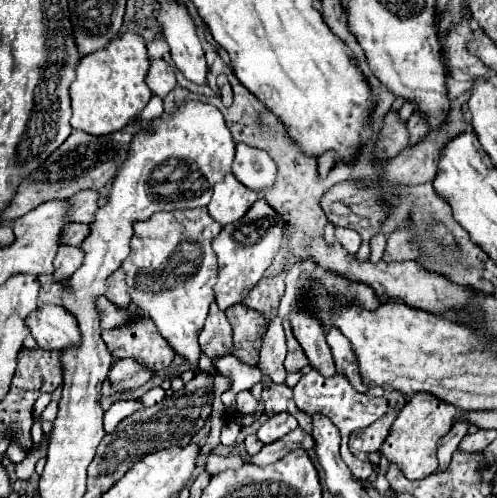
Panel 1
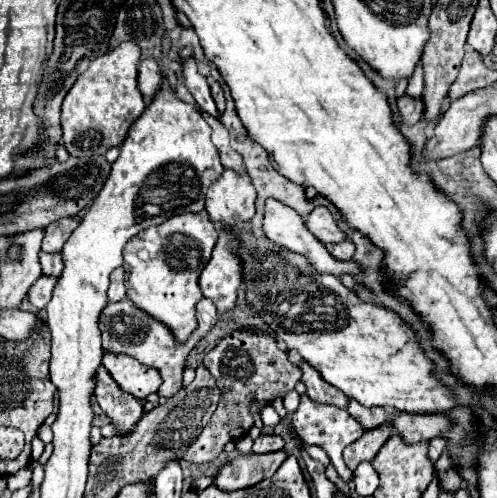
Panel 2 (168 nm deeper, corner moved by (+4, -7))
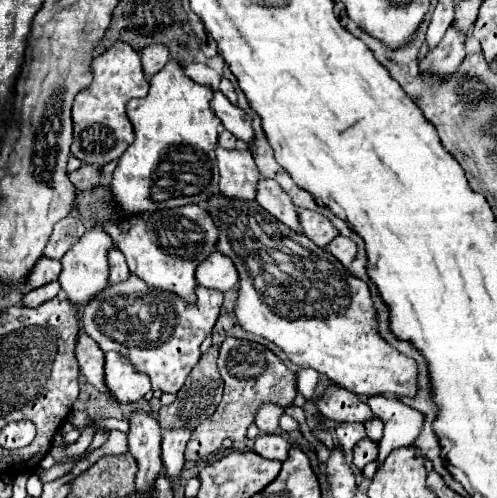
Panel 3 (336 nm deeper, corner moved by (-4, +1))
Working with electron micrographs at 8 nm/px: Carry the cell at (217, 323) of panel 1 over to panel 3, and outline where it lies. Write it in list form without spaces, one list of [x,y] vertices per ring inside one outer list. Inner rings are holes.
[[[130,276],[124,284],[112,284],[82,312],[86,334],[98,342],[104,352],[120,352],[132,360],[136,370],[146,372],[152,380],[152,390],[176,394],[192,368],[200,360],[200,344],[212,334],[220,316],[222,292],[196,288],[198,302],[186,304],[172,292],[148,288],[138,276]]]

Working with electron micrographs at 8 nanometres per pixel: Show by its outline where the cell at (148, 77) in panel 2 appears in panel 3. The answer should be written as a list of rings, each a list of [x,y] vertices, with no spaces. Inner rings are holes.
[[[150,44],[148,48],[140,50],[142,56],[142,66],[144,66],[144,74],[150,80],[156,72],[160,72],[166,62],[170,60],[170,52],[168,48],[164,48],[164,44]]]

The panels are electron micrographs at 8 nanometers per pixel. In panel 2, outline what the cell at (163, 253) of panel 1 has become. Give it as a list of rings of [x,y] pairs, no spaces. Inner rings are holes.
[[[208,212],[198,214],[178,214],[168,218],[160,226],[152,226],[140,234],[136,234],[128,244],[124,246],[124,272],[126,272],[126,290],[128,298],[134,300],[138,308],[154,316],[156,320],[164,322],[176,336],[178,342],[186,342],[188,336],[196,328],[196,302],[202,298],[202,290],[198,286],[198,276],[204,270],[204,266],[210,260],[212,248],[218,240],[218,232],[214,228],[214,222],[208,218]]]

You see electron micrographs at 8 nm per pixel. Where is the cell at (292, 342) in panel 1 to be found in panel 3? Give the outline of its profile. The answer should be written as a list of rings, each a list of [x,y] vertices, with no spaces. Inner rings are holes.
[[[228,336],[220,346],[218,370],[224,380],[224,398],[216,408],[214,416],[210,416],[204,424],[200,424],[191,434],[186,446],[185,460],[202,460],[222,448],[224,438],[234,442],[246,440],[246,430],[254,424],[258,410],[264,404],[276,404],[280,408],[288,408],[296,396],[296,372],[292,372],[272,350],[262,344],[238,340]]]

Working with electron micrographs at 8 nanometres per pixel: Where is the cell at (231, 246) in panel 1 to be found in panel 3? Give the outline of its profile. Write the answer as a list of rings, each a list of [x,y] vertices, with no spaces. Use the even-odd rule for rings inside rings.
[[[216,250],[196,268],[196,280],[200,286],[226,292],[238,284],[238,274],[232,260]]]

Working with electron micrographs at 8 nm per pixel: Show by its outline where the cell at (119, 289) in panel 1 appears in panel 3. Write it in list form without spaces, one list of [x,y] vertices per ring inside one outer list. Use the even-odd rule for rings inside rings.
[[[112,248],[108,262],[110,262],[110,284],[120,284],[120,282],[126,282],[130,278],[126,258],[118,248]]]

